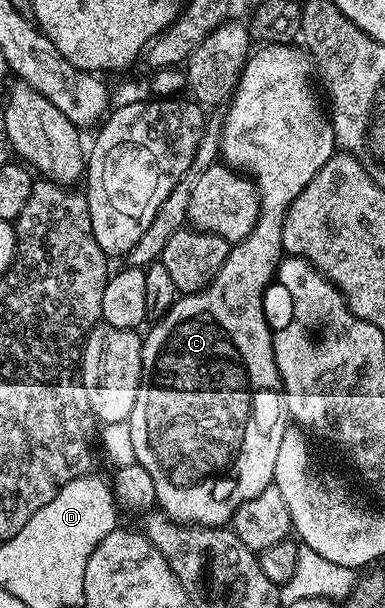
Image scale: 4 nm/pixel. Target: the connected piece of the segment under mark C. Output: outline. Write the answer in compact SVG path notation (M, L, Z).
M290 44L290 45L288 45L288 46L261 46L261 47L260 47L260 48L257 48L257 49L254 49L254 50L253 50L253 51L252 51L252 53L250 53L250 55L249 55L249 59L247 59L247 60L246 60L246 62L245 62L245 67L244 67L244 68L243 68L243 72L242 72L242 73L241 73L241 78L240 78L240 80L238 80L238 82L237 82L237 91L236 91L236 92L234 92L234 93L233 93L233 97L232 97L232 99L231 99L231 101L230 101L230 102L229 102L229 103L228 103L228 106L227 106L227 109L226 109L226 110L225 110L225 111L224 111L224 113L225 113L225 112L226 112L226 114L223 114L223 121L222 121L222 124L221 124L221 152L220 152L220 157L221 157L221 158L222 158L222 159L223 159L223 162L224 162L224 165L227 165L227 166L232 166L232 167L233 167L233 169L234 169L234 170L236 170L236 171L238 171L238 172L240 172L240 173L242 173L242 174L244 174L244 175L246 175L246 176L248 176L248 177L250 177L250 178L252 178L252 179L253 179L253 181L254 181L254 182L256 182L256 183L257 183L257 195L258 195L258 196L259 196L259 204L260 204L260 205L261 205L261 211L260 211L260 212L259 212L259 216L258 216L258 217L257 217L257 219L256 219L256 220L255 220L255 228L251 228L251 232L250 232L250 233L249 233L249 234L248 234L248 235L247 235L247 236L246 236L246 238L244 238L244 240L242 240L242 242L238 242L238 243L236 243L236 245L234 245L234 246L233 246L233 247L232 247L232 249L230 249L230 251L229 251L229 255L228 255L228 256L227 256L227 260L223 260L223 266L222 266L222 267L221 267L221 268L219 268L219 272L218 272L218 273L217 273L217 274L216 274L216 275L215 275L215 276L214 276L214 278L212 278L212 280L211 280L211 281L209 281L209 283L208 283L208 284L207 284L207 285L206 285L206 286L204 286L204 288L202 288L202 290L196 290L196 291L195 291L195 293L194 293L194 294L181 294L181 295L180 295L180 297L178 297L178 299L177 299L177 301L175 301L175 302L173 302L173 303L172 303L172 304L171 304L171 308L170 308L170 309L169 309L169 311L167 311L167 312L166 312L166 313L165 313L165 314L164 314L164 316L163 316L163 317L161 317L161 318L159 318L159 319L156 319L156 321L154 321L154 322L153 322L153 323L152 323L152 325L153 325L153 327L151 327L151 328L150 328L150 330L149 330L149 331L147 331L147 332L146 332L146 331L144 331L144 334L143 334L143 337L142 337L142 340L141 340L141 379L140 379L140 380L139 380L139 392L135 392L135 408L131 408L131 416L130 416L130 417L129 417L129 420L128 420L128 422L129 422L129 424L130 424L130 428L131 428L131 439L132 439L132 447L133 447L133 448L135 448L135 456L136 456L136 458L137 458L137 459L136 459L136 462L138 462L138 463L139 463L139 465L140 465L140 466L142 466L142 467L143 467L143 468L147 468L147 472L148 472L148 473L149 473L149 474L150 474L150 476L151 476L151 480L152 480L152 482L153 482L153 483L154 483L154 484L155 484L155 496L156 496L156 497L157 497L157 506L158 506L158 507L159 507L159 510L160 510L160 513L162 513L162 514L165 514L165 515L166 515L166 516L167 516L167 517L169 517L169 518L172 518L172 519L173 519L173 521L174 521L174 522L179 522L179 523L182 523L182 524L184 524L184 525L187 525L187 526L225 526L225 525L226 525L226 524L229 524L229 523L232 523L232 520L233 520L233 514L234 514L234 513L235 513L235 512L236 512L236 510L238 510L238 508L240 508L240 506L242 506L242 504L244 504L244 502L250 502L250 501L251 501L251 500L252 500L252 499L253 499L253 498L254 498L254 497L255 497L255 496L259 496L259 492L263 492L263 488L267 488L267 487L268 487L268 486L271 486L271 485L273 485L273 477L274 477L274 476L275 476L275 459L277 459L277 456L278 456L278 453L279 453L279 443L280 443L280 442L281 442L281 441L282 441L282 440L283 440L283 432L284 432L284 431L285 431L285 428L286 428L286 425L287 425L287 411L286 411L286 408L285 408L285 399L284 399L284 397L283 397L283 387L282 387L282 384L281 384L281 377L280 377L280 376L279 376L279 372L278 372L278 371L277 371L277 365L276 365L276 364L275 364L275 356L274 356L274 355L273 355L273 336L274 336L274 331L273 331L273 330L272 330L272 329L270 329L270 330L269 330L269 322L268 322L268 320L267 320L267 319L265 319L265 289L267 289L267 288L268 288L268 286L269 286L269 282L270 282L270 286L271 286L271 283L272 283L272 282L273 282L273 281L274 281L274 278L275 278L275 275L276 275L276 272L277 272L277 264L278 264L278 262L280 262L280 261L281 261L281 259L282 259L282 257L283 257L283 251L282 251L282 249L281 249L281 221L283 221L283 220L284 220L284 218L285 218L285 213L286 213L286 212L287 212L287 208L289 208L289 207L290 207L290 206L291 206L291 204L292 204L292 203L293 203L293 201L294 201L294 200L295 200L295 196L299 196L299 192L303 192L303 188L307 188L307 184L311 184L311 180L312 180L312 179L313 179L313 177L314 177L314 176L315 176L315 172L319 172L319 168L323 168L323 164L327 164L327 160L331 160L331 159L332 159L332 158L333 158L333 155L334 155L334 153L335 153L335 143L334 143L334 140L333 140L333 123L332 123L332 121L331 121L331 118L330 118L330 115L329 115L329 114L328 114L328 113L327 113L327 110L326 110L326 107L325 107L325 106L324 106L324 105L323 105L323 102L322 102L322 99L321 99L321 98L320 98L320 97L319 97L319 94L318 94L318 98L319 98L319 99L317 99L317 94L316 94L316 92L315 92L315 91L313 91L313 82L314 82L314 86L315 86L315 67L314 67L314 64L313 64L313 59L312 59L312 58L310 58L310 57L309 57L309 55L308 55L308 53L306 53L306 51L305 51L305 50L304 50L304 49L302 49L302 47L301 47L301 46L300 46L300 45L297 45L297 44Z

